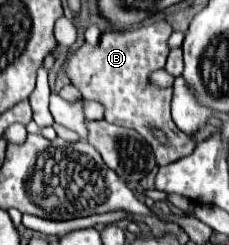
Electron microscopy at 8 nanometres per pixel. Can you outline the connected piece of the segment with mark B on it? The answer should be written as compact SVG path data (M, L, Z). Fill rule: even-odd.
M165 20L153 22L149 26L139 26L139 28L129 28L129 30L105 30L101 32L99 44L83 44L79 46L67 60L65 72L71 84L81 92L85 100L95 100L101 102L105 108L105 120L117 126L133 128L143 136L143 139L155 154L155 160L159 166L171 164L183 156L189 156L195 150L193 134L181 132L175 122L171 120L171 88L161 88L149 80L151 72L159 70L165 66L169 48L167 40L171 36L171 24ZM149 126L161 128L169 142L161 144L157 142Z

